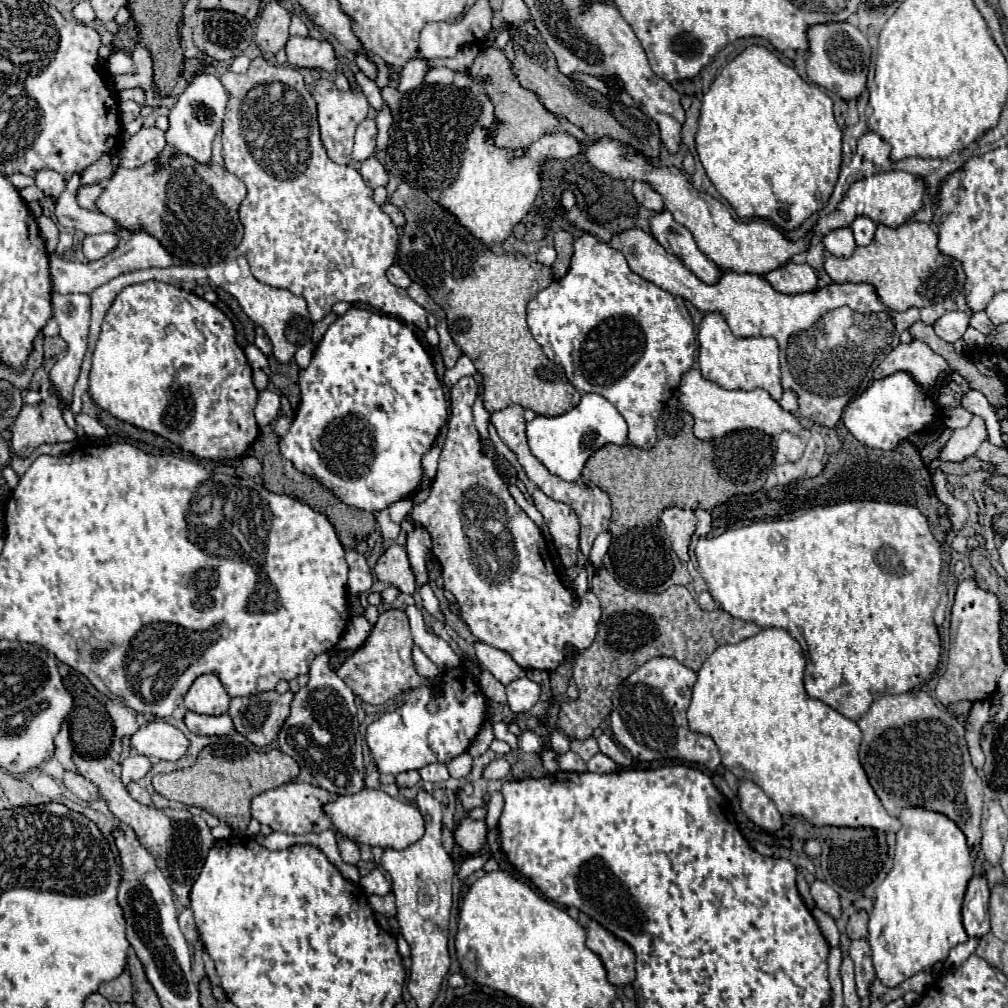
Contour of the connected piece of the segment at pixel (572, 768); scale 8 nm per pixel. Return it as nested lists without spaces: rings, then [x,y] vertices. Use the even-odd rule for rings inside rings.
[[[566,752],[560,756],[560,770],[564,772],[586,772],[586,762],[574,752]]]

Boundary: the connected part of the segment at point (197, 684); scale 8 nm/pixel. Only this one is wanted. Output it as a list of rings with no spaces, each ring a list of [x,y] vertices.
[[[202,674],[190,686],[184,706],[196,714],[220,716],[228,712],[230,696],[216,674]]]

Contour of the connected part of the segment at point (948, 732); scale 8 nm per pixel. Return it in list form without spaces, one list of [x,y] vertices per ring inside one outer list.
[[[912,690],[906,694],[884,694],[876,700],[868,714],[858,720],[862,730],[860,764],[868,774],[870,786],[880,798],[890,816],[898,816],[902,808],[926,808],[948,816],[964,832],[968,846],[974,848],[980,842],[980,816],[982,816],[982,780],[972,768],[968,746],[964,738],[964,724],[954,720],[946,708],[938,708],[936,702],[924,690]]]

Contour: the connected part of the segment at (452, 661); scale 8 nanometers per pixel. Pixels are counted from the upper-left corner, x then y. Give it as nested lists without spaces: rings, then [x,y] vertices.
[[[408,606],[406,614],[410,618],[410,628],[414,634],[414,644],[440,668],[440,672],[446,672],[450,668],[456,668],[462,664],[462,660],[454,654],[454,650],[438,636],[428,634],[424,628],[422,614],[416,606]]]

